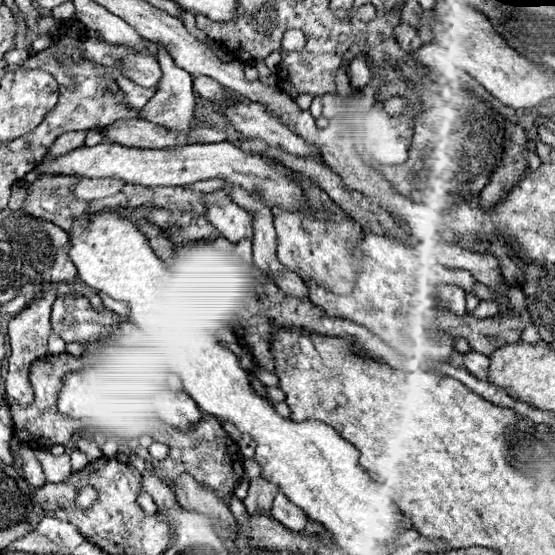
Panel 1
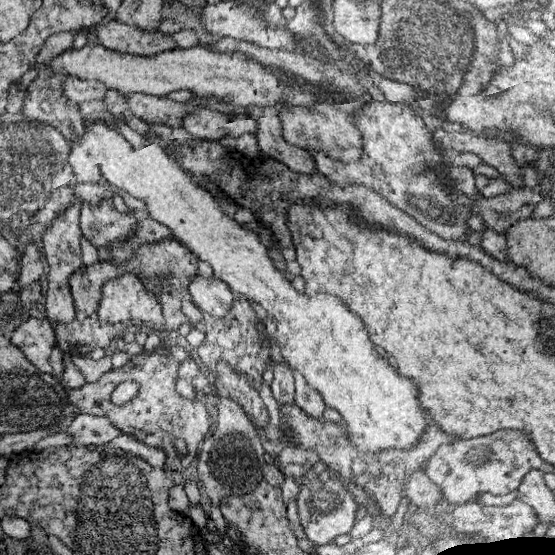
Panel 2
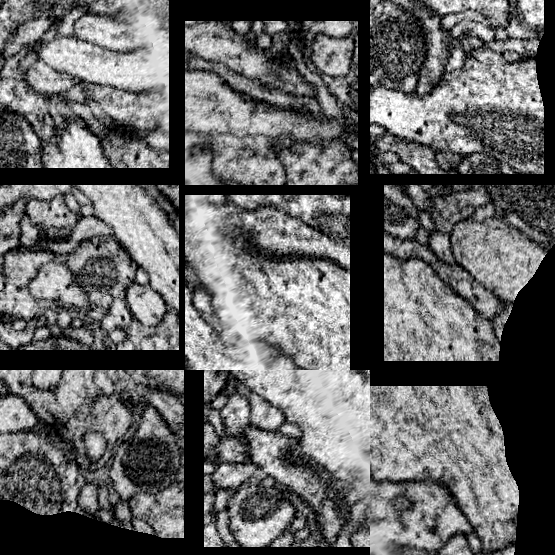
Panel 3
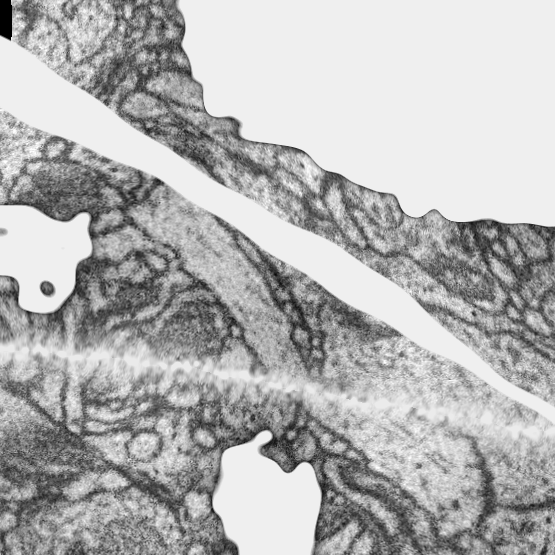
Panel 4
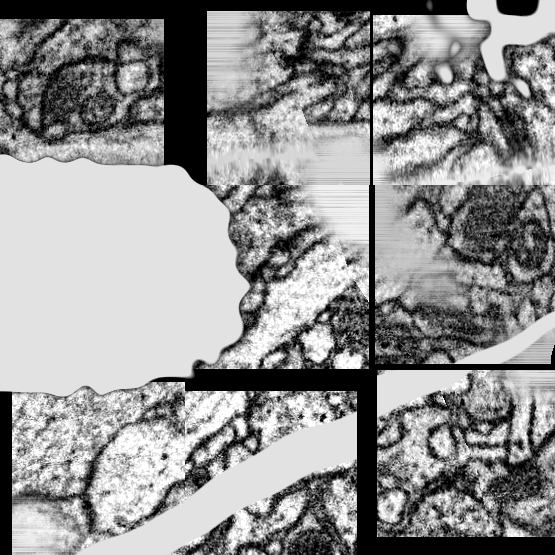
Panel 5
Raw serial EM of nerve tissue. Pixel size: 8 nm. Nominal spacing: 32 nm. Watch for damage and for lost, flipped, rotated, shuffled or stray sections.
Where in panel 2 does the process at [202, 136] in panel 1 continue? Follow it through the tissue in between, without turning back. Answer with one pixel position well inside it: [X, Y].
[185, 39]

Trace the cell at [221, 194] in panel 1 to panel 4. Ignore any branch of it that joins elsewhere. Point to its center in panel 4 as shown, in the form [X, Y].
[309, 170]

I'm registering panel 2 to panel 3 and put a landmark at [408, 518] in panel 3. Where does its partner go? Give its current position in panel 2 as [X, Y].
[484, 469]

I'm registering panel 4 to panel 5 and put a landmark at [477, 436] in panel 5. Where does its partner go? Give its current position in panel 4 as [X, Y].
[122, 411]

